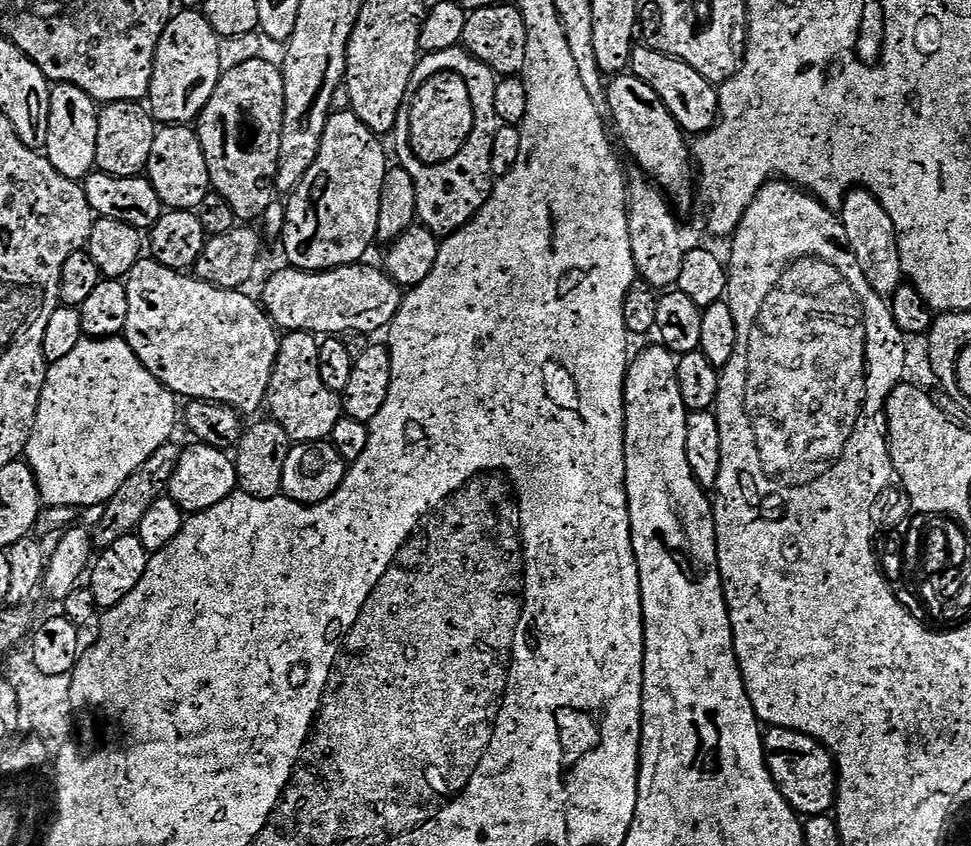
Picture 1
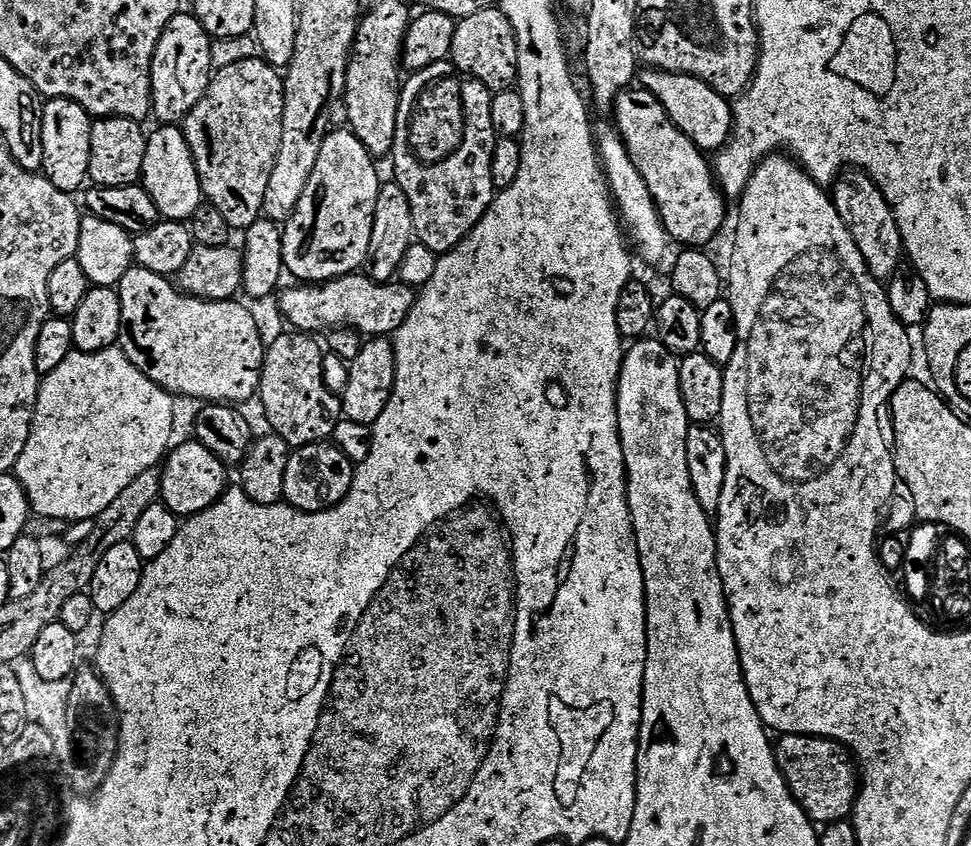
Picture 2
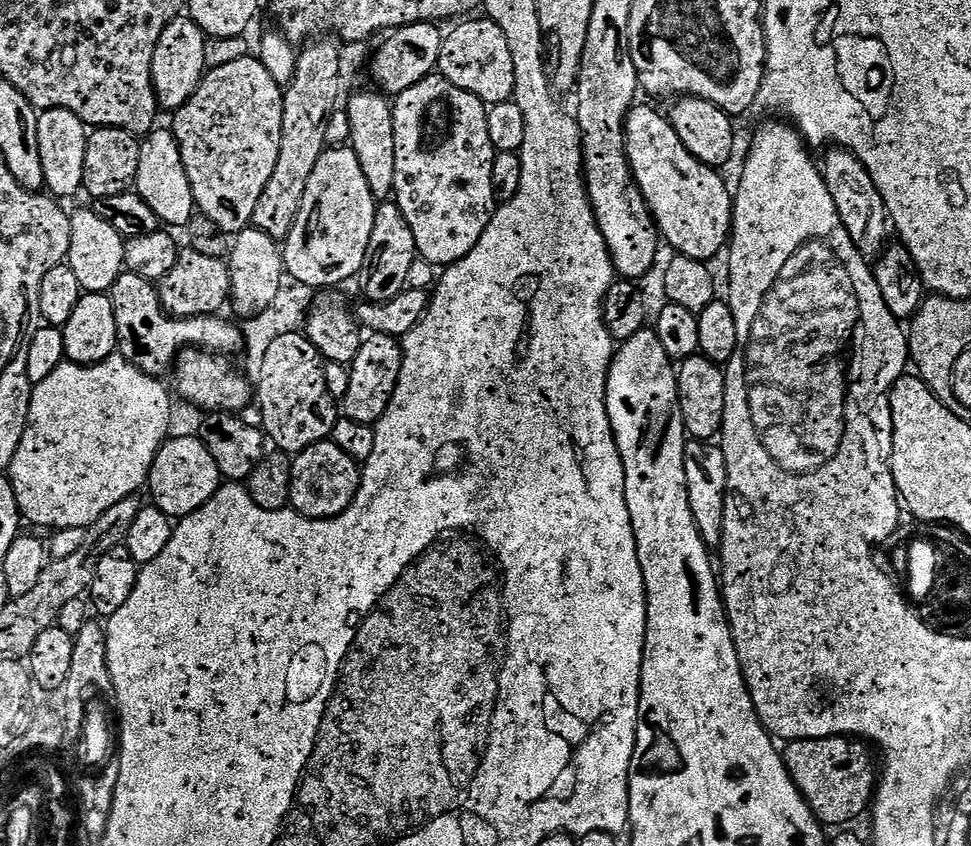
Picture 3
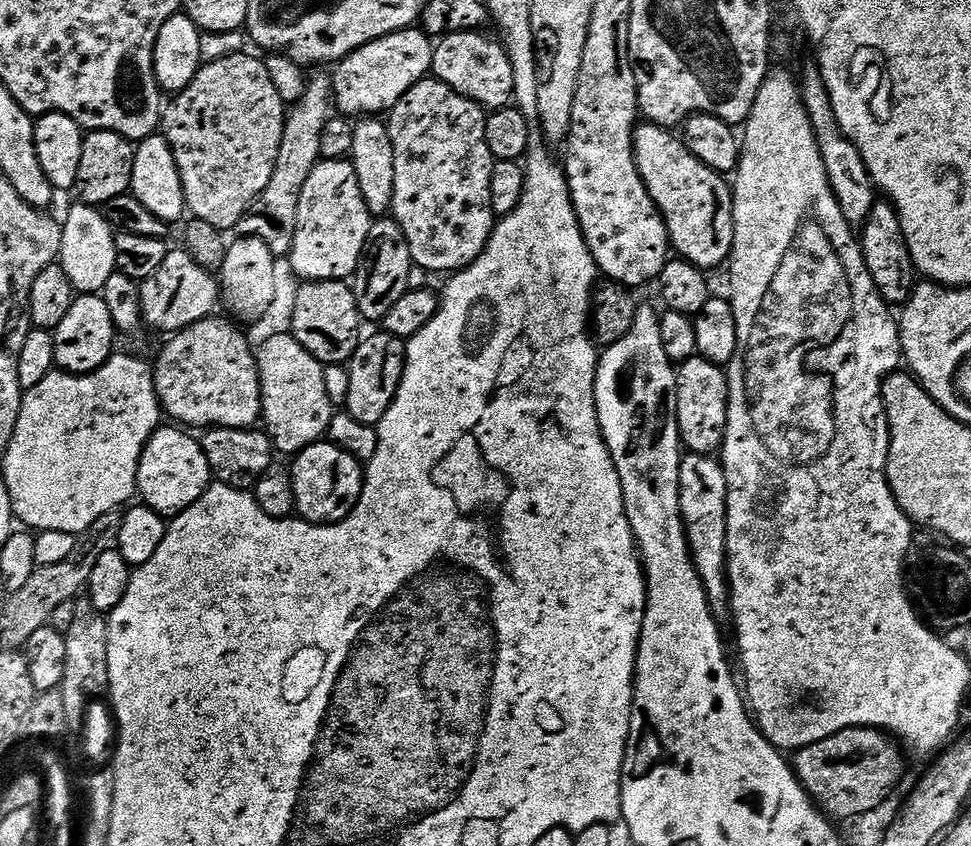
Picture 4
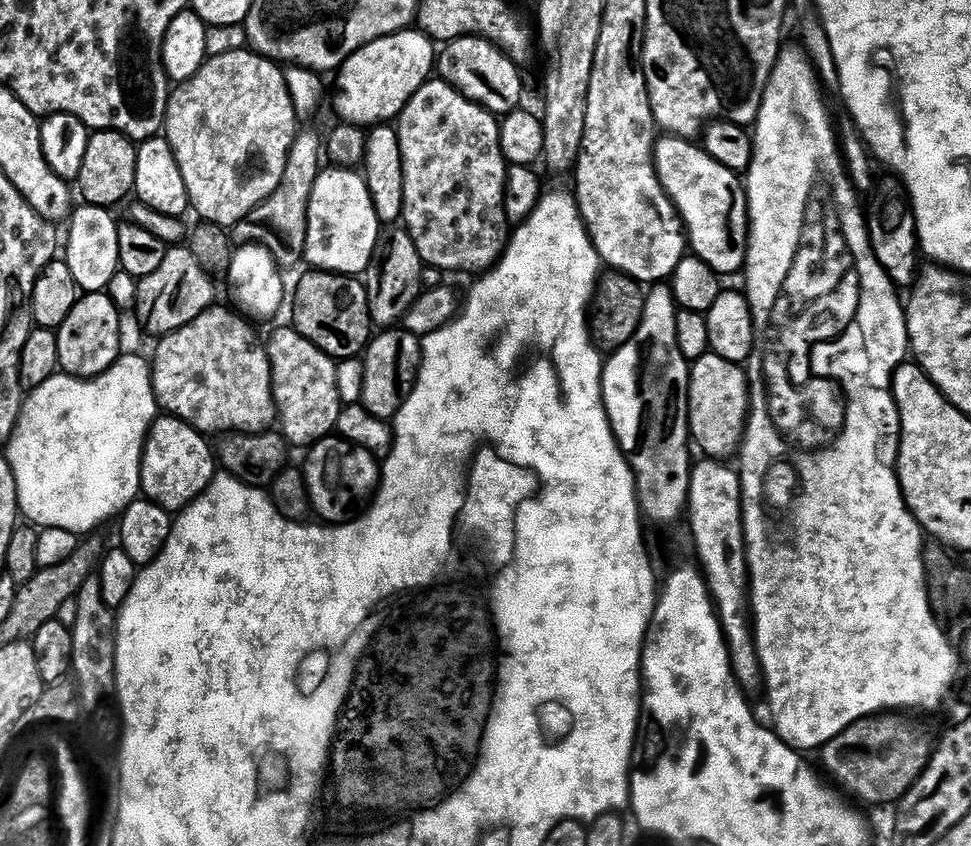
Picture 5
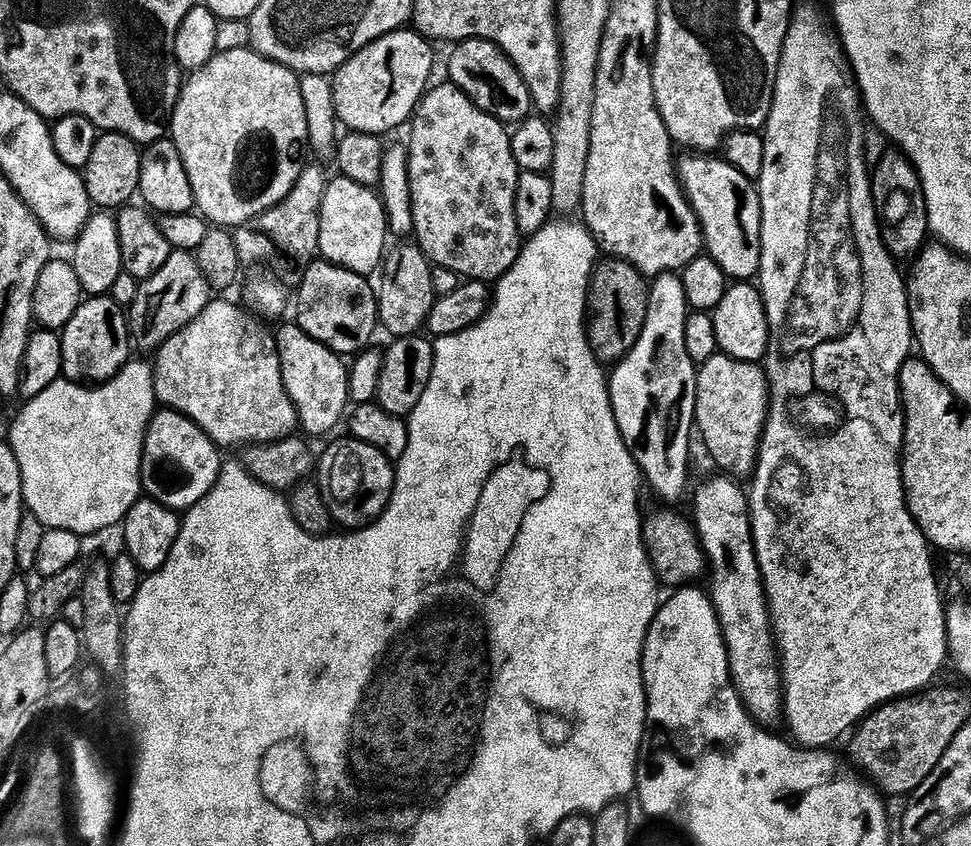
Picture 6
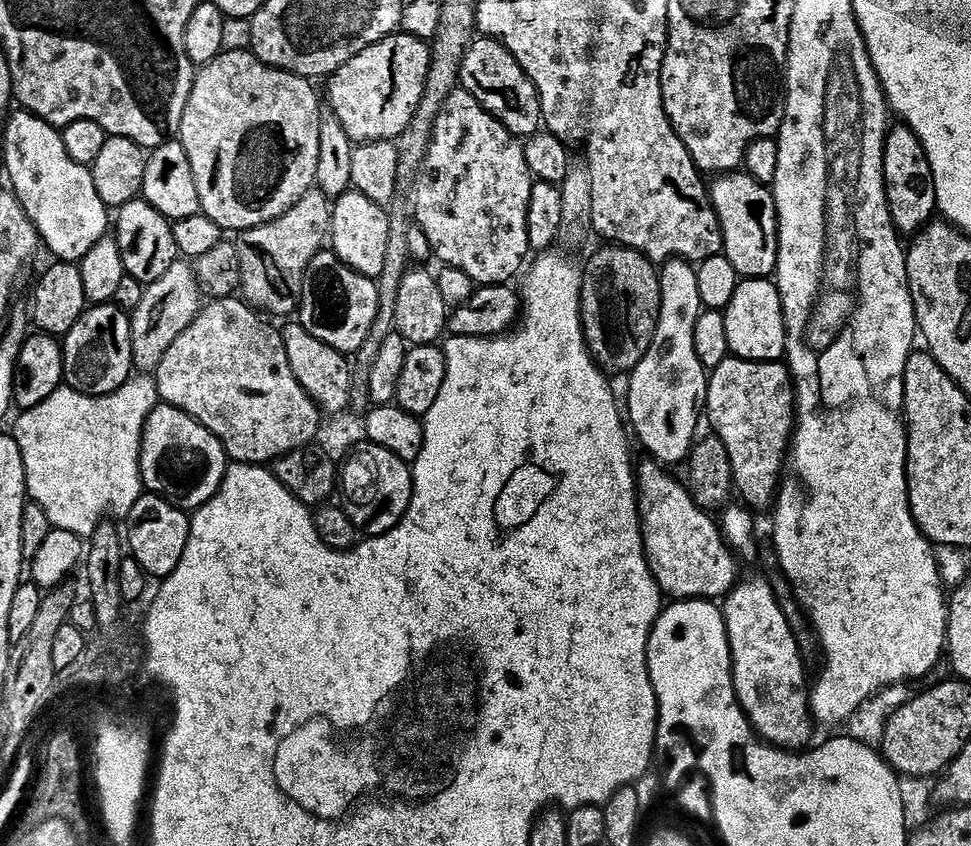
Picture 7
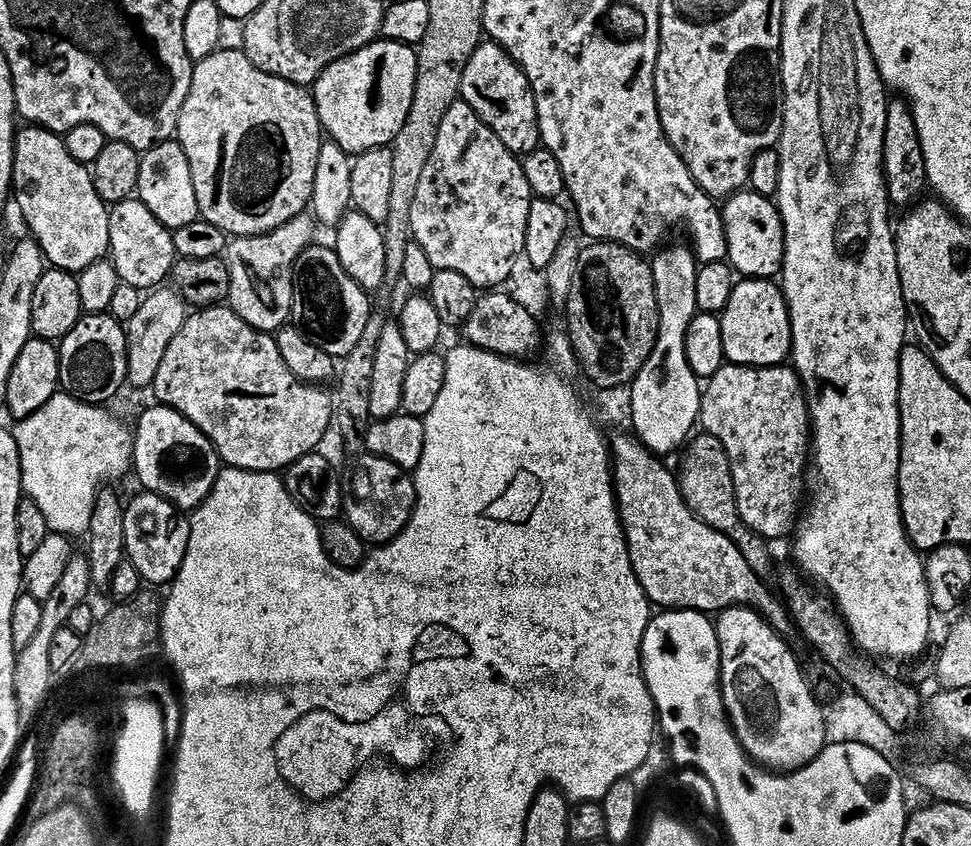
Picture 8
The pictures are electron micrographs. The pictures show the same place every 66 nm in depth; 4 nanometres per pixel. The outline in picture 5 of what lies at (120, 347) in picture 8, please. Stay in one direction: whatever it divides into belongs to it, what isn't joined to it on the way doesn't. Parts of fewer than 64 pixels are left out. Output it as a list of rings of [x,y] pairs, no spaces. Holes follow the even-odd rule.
[[[107,291],[81,295],[80,301],[74,306],[72,313],[68,315],[68,321],[62,325],[62,332],[65,332],[65,336],[62,336],[60,355],[63,371],[69,376],[81,378],[101,376],[102,373],[111,371],[122,359],[122,351],[120,352],[120,312],[108,295]]]

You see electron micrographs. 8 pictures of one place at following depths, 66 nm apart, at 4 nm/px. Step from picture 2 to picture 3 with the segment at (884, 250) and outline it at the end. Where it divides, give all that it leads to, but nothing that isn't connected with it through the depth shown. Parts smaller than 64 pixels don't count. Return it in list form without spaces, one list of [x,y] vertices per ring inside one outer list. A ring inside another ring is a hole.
[[[832,146],[824,154],[822,175],[830,190],[830,198],[834,198],[834,206],[838,210],[842,226],[849,231],[854,246],[864,257],[879,257],[890,240],[888,239],[888,232],[890,236],[890,217],[887,208],[884,207],[882,194],[874,186],[864,163],[852,152]]]

